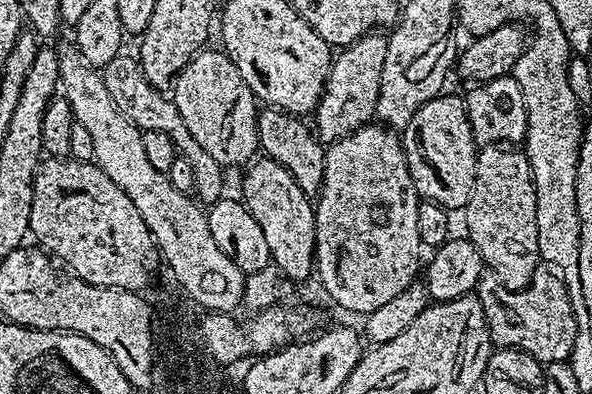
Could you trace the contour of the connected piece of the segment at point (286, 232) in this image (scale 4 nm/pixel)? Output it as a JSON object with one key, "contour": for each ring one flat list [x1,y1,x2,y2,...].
{"contour":[[260,159,248,171,244,177,242,200,250,215,258,219,258,227,262,227,262,232,266,234,271,264,287,280,289,277,292,281,304,281,313,276,316,264,316,211,313,202,304,194,302,187,294,183,290,171,278,163]]}

